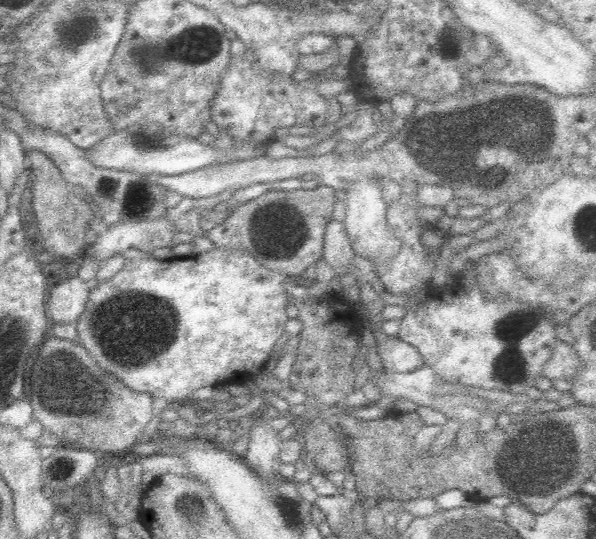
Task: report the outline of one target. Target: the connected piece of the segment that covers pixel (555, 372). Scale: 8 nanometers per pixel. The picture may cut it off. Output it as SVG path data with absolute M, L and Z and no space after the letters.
M561 338L553 344L549 360L543 364L542 376L555 380L562 378L570 381L579 374L579 355L575 352L575 347L569 343L567 338Z

